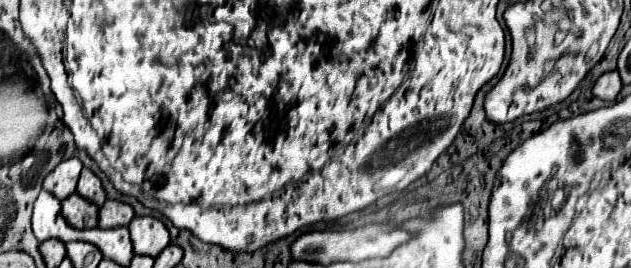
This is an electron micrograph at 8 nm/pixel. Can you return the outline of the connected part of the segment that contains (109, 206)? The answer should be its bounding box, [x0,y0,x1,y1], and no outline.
[99,199,135,229]

